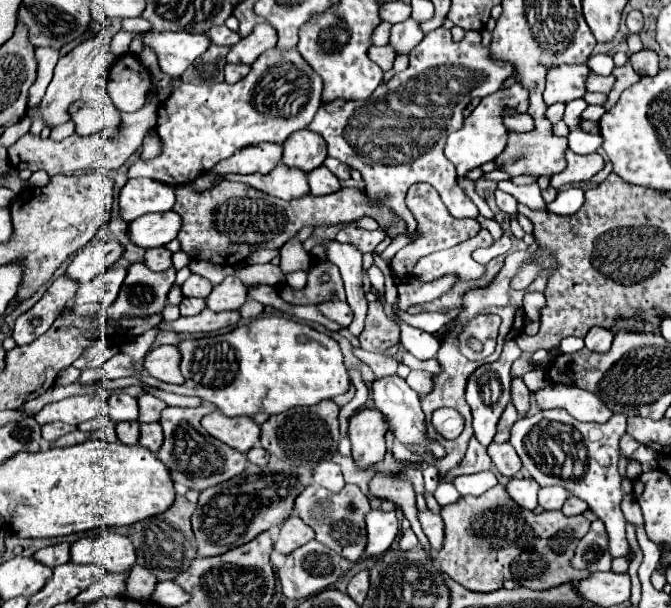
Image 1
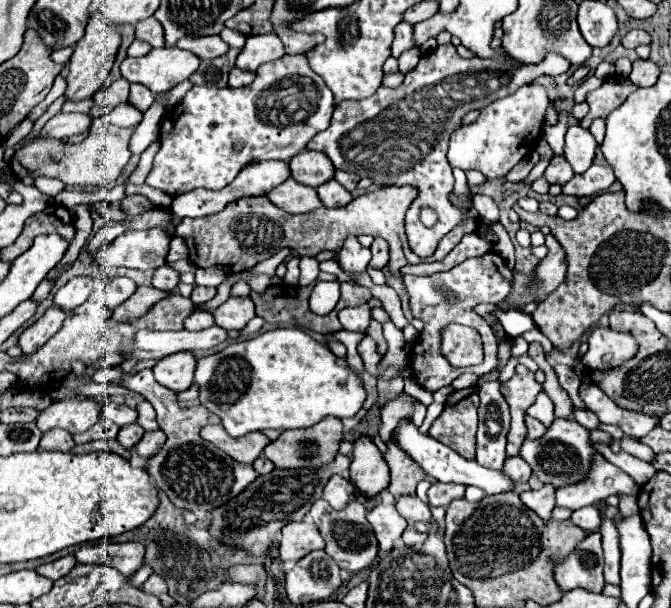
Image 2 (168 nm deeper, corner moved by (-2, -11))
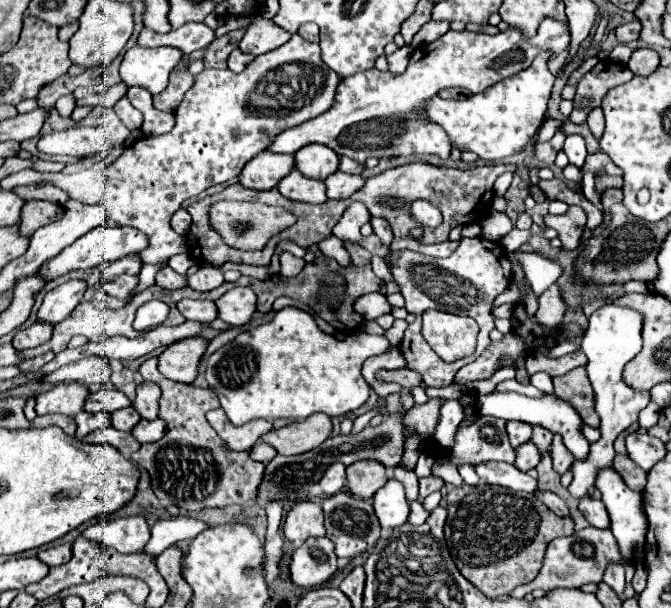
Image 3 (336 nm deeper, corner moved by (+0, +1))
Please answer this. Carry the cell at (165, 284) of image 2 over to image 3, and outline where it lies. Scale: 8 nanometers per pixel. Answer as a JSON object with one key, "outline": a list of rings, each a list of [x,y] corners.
{"outline":[[[164,266],[164,268],[158,270],[158,274],[156,274],[156,284],[158,284],[160,288],[164,288],[164,290],[178,290],[178,288],[188,286],[188,280],[186,280],[186,276],[176,274],[170,266]]]}

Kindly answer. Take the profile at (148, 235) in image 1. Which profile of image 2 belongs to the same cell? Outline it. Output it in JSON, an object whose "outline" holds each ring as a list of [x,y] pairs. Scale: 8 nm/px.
{"outline":[[[164,228],[128,230],[98,252],[98,264],[154,270],[166,264],[172,236]]]}

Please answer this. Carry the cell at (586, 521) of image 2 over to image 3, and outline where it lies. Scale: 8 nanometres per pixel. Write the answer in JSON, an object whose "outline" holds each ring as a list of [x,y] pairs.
{"outline":[[[584,496],[580,500],[580,512],[594,528],[608,528],[608,512],[602,500],[592,500],[590,496]]]}

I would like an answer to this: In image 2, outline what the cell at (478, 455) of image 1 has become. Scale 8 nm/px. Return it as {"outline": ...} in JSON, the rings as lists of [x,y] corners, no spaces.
{"outline":[[[434,482],[428,488],[428,502],[430,506],[448,506],[454,498],[464,498],[464,484],[442,484]]]}

